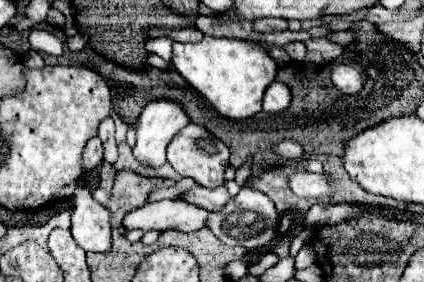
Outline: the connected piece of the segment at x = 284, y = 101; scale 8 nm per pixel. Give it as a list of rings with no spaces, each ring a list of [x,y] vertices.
[[[273,82],[267,92],[265,92],[265,98],[263,98],[263,110],[265,112],[281,112],[289,106],[291,102],[291,94],[289,94],[289,88],[283,84],[283,82]]]

